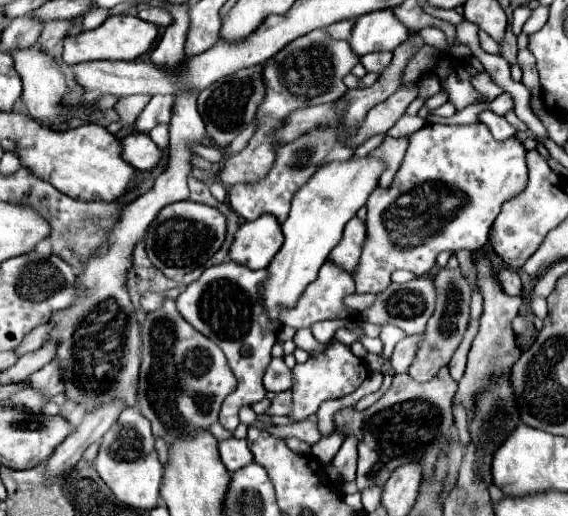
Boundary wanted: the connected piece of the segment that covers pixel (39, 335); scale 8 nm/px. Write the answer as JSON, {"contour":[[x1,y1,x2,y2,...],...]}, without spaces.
{"contour":[[51,322,33,328,33,330,29,332,29,336,25,336,25,340,21,342,21,346,17,348,17,354,21,356,21,354,27,354,27,352,31,352,31,350,41,348,43,342,49,338,49,332,51,332,51,330,53,330,53,324,51,324]]}

